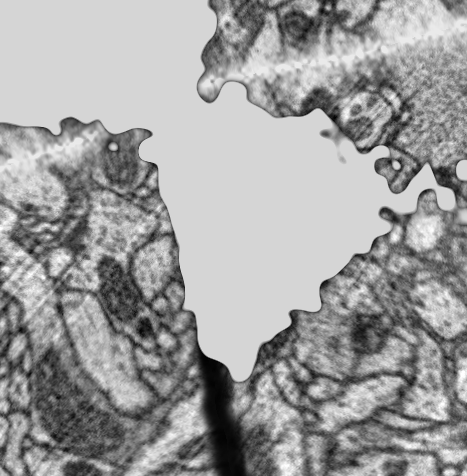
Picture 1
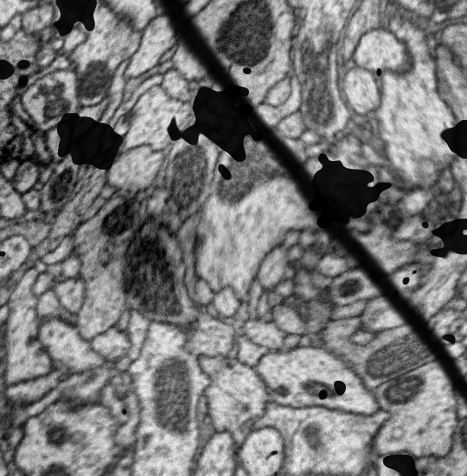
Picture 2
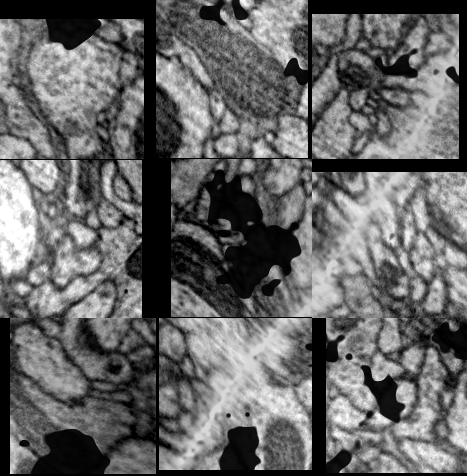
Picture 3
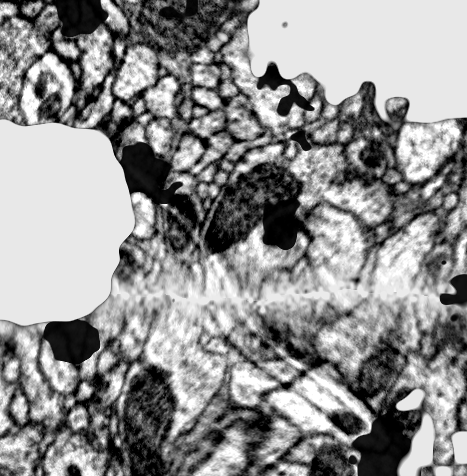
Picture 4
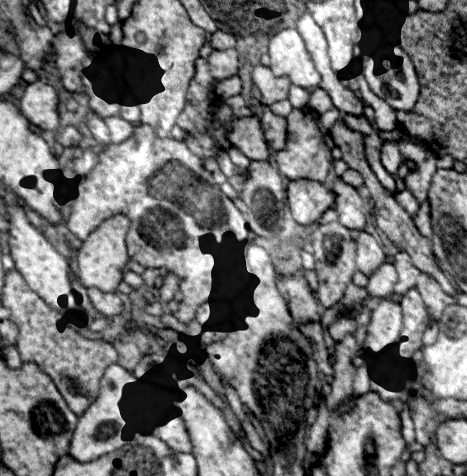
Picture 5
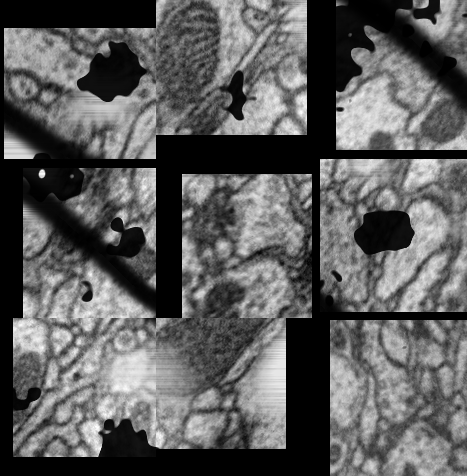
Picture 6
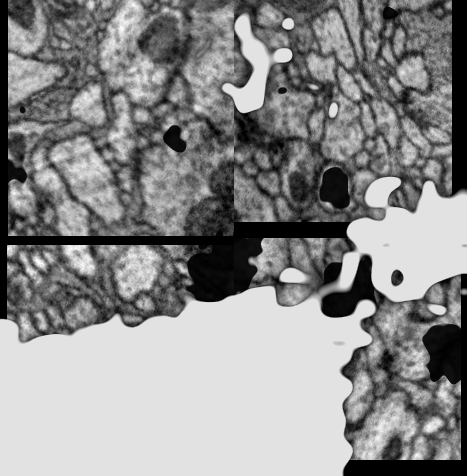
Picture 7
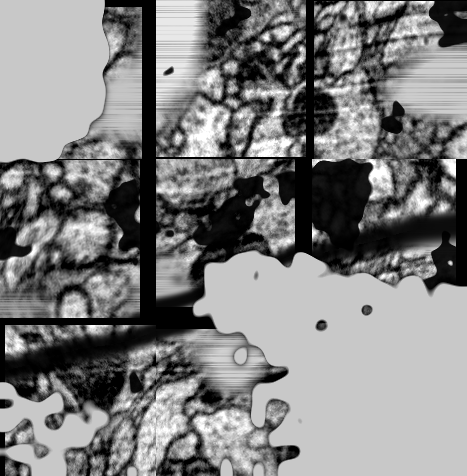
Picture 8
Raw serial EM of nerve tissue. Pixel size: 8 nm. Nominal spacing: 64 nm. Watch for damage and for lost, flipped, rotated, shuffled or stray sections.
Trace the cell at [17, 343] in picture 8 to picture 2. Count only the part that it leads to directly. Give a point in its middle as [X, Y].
[61, 341]

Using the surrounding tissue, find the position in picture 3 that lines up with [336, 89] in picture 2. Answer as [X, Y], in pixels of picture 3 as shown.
[68, 170]

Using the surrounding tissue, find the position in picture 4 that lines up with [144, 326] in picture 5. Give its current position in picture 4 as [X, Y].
[283, 325]

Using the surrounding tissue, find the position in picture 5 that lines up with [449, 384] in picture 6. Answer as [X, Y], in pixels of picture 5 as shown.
[330, 360]

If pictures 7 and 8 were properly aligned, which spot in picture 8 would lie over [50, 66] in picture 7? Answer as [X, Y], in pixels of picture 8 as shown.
[430, 131]

